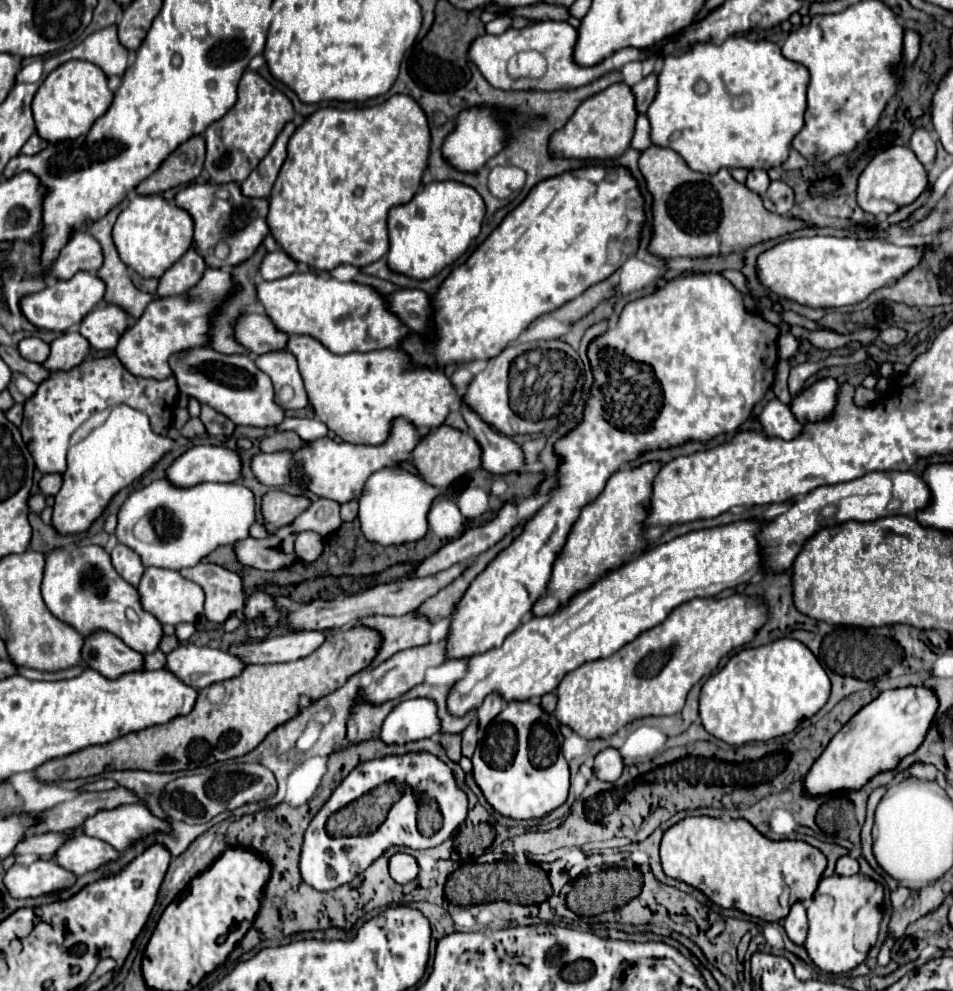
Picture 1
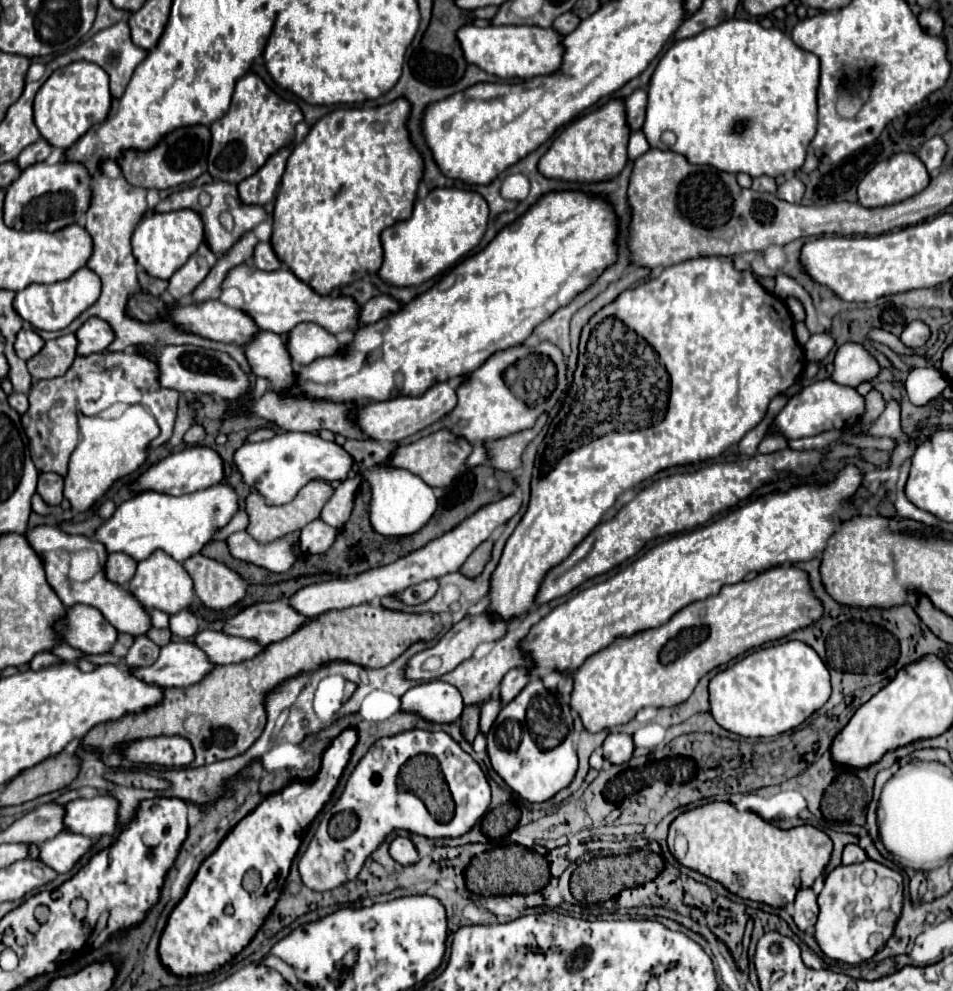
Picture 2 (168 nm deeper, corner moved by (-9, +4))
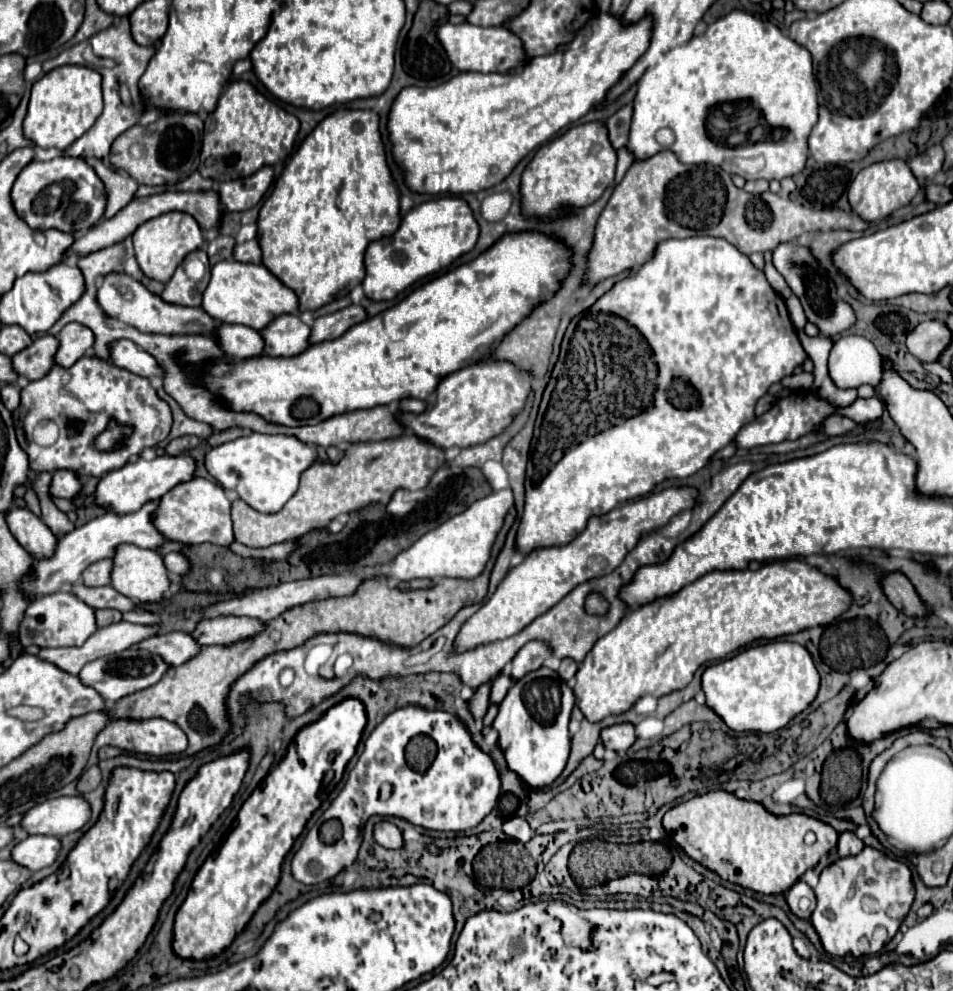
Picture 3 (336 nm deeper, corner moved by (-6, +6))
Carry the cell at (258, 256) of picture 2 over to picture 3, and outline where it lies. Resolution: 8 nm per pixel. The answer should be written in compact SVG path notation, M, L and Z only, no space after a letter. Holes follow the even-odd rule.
M258 240L236 244L236 248L234 248L234 260L238 260L238 262L250 262L250 264L262 264L262 250L260 250Z

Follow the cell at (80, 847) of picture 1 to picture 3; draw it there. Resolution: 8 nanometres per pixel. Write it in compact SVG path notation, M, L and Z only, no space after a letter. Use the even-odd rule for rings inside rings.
M28 836L22 842L18 842L12 850L12 858L20 864L26 866L28 870L36 872L46 866L52 866L62 850L60 838L54 836Z

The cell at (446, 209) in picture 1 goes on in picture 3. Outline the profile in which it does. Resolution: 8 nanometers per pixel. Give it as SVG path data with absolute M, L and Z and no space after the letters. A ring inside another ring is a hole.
M444 196L422 202L406 212L400 228L386 238L370 242L366 250L366 278L362 282L364 294L372 300L392 300L416 280L436 274L450 266L462 254L470 252L478 240L480 228L466 200Z

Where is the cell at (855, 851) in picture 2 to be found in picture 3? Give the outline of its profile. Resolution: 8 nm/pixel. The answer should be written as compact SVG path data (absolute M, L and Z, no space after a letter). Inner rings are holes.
M842 832L840 834L840 838L838 838L838 854L840 854L840 858L856 856L862 848L864 848L864 842L860 838L856 838L856 834L852 834L852 832Z

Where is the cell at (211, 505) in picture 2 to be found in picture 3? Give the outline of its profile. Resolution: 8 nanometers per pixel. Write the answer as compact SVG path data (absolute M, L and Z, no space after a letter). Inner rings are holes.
M150 500L138 512L130 512L130 514L106 512L106 514L90 520L88 524L74 528L70 534L60 538L54 558L48 558L46 562L34 562L36 578L26 578L22 582L22 588L32 596L46 596L46 594L58 592L64 586L74 584L90 564L102 560L102 558L112 558L116 554L118 546L122 546L122 544L136 544L140 548L150 548L150 550L162 548L164 544L168 544L168 540L154 524L158 504L160 504L158 500Z

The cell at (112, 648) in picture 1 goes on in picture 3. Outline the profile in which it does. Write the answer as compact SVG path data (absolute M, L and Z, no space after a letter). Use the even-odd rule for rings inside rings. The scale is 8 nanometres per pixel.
M54 592L46 598L36 598L20 624L20 644L26 648L30 644L36 644L40 648L56 648L56 646L82 646L94 632L98 630L94 608L86 602L78 600L70 592Z

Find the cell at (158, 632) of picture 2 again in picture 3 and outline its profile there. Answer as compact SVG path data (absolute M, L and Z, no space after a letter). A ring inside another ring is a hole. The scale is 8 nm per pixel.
M96 610L96 624L102 626L110 626L122 622L122 612L120 610Z

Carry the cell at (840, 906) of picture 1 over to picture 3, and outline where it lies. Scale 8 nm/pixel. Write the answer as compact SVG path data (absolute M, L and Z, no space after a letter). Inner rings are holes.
M868 846L860 854L840 858L824 868L814 892L818 906L812 912L810 922L816 928L824 950L832 956L856 958L880 952L898 932L914 900L910 868Z

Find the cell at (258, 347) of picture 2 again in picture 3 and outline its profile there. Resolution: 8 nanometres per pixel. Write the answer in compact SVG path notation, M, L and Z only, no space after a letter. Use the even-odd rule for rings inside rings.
M222 324L218 328L218 344L224 354L236 362L258 358L264 354L264 338L258 330L240 324Z

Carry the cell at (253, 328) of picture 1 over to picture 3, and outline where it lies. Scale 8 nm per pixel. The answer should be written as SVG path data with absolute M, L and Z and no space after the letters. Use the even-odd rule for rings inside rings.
M108 274L100 284L98 284L98 302L102 310L128 324L138 328L140 332L156 332L156 334L214 334L218 330L218 322L202 308L190 308L190 306L174 306L164 302L160 296L152 294L148 288L144 288L140 282L130 278L128 274ZM120 288L128 288L132 292L132 298L128 300Z

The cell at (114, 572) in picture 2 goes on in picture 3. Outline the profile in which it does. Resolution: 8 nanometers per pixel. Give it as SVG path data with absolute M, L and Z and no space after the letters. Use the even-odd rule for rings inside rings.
M104 558L104 560L98 560L98 562L90 564L82 574L84 584L86 586L106 586L106 584L110 584L112 582L112 578L110 578L112 568L114 568L112 558Z

